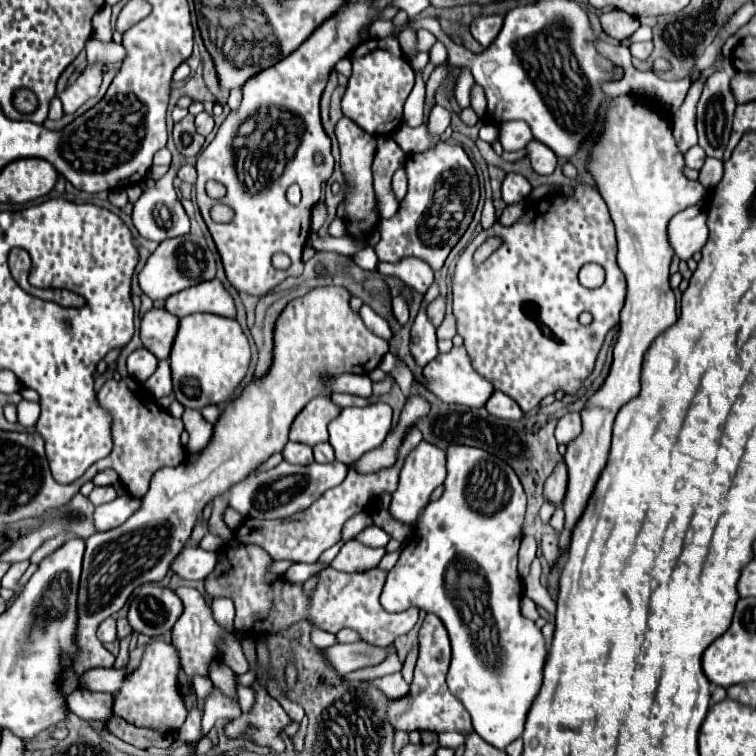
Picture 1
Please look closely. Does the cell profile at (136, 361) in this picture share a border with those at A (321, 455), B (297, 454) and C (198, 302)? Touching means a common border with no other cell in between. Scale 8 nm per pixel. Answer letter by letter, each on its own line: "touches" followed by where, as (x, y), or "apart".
A: apart
B: apart
C: apart

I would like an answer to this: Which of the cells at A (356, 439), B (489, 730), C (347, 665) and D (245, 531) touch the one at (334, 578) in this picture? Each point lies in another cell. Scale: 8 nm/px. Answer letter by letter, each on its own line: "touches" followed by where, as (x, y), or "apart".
A: apart
B: touches (385, 608)
C: touches (375, 644)
D: touches (258, 546)

